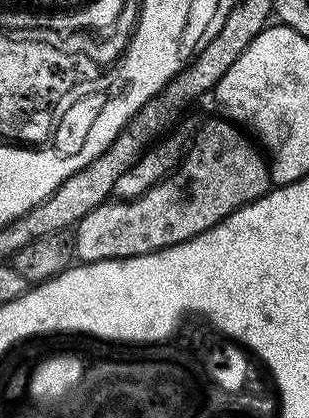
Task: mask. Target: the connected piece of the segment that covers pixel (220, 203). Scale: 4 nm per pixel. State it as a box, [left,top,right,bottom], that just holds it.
[73,118,272,264]

